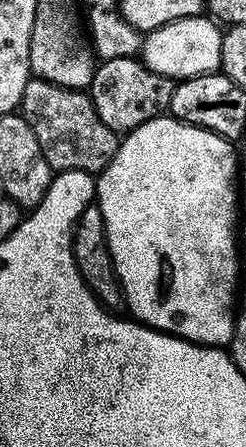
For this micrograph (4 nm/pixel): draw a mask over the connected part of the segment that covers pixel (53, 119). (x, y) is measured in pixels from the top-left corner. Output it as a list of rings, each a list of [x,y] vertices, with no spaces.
[[[33,76],[25,84],[19,110],[29,128],[33,128],[33,136],[37,136],[37,144],[41,144],[41,156],[45,156],[52,171],[80,170],[95,176],[111,163],[119,150],[120,135],[101,121],[97,108],[93,108],[90,93],[83,90],[59,87]]]

